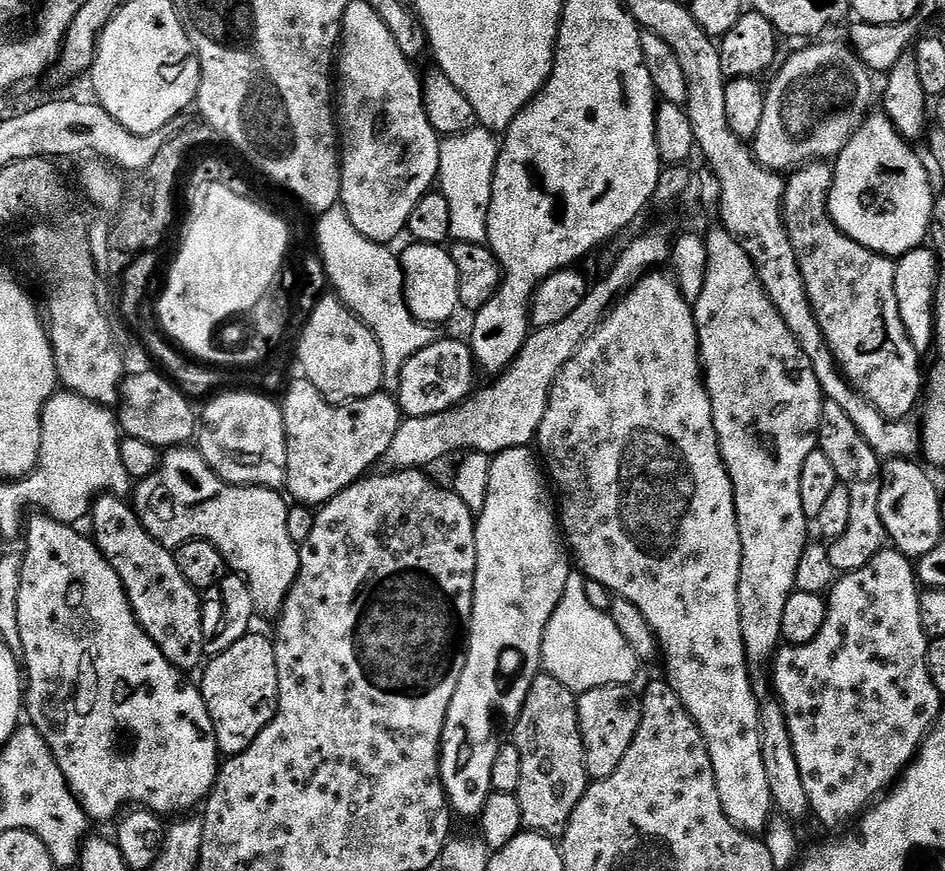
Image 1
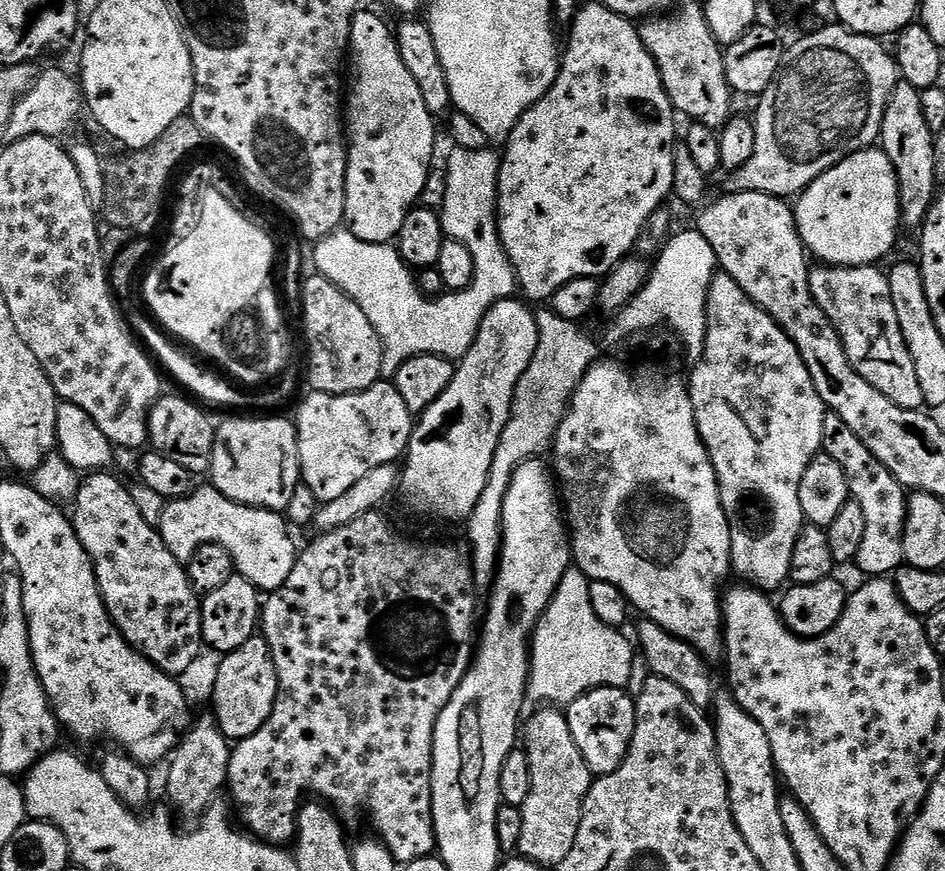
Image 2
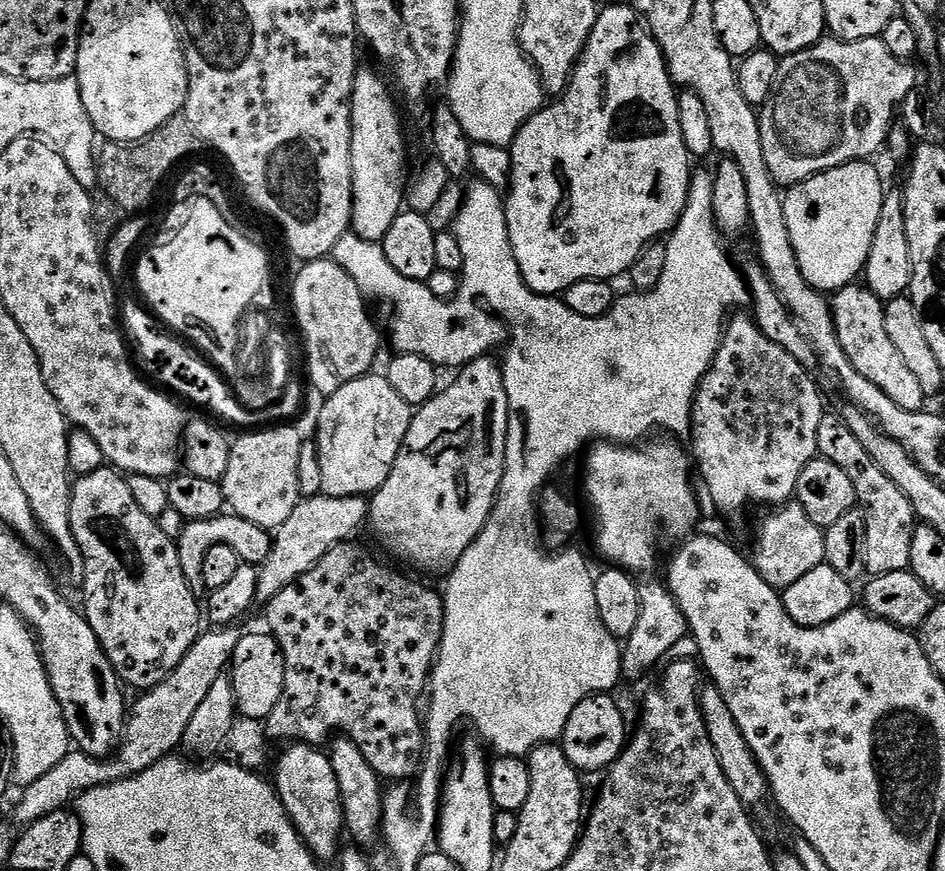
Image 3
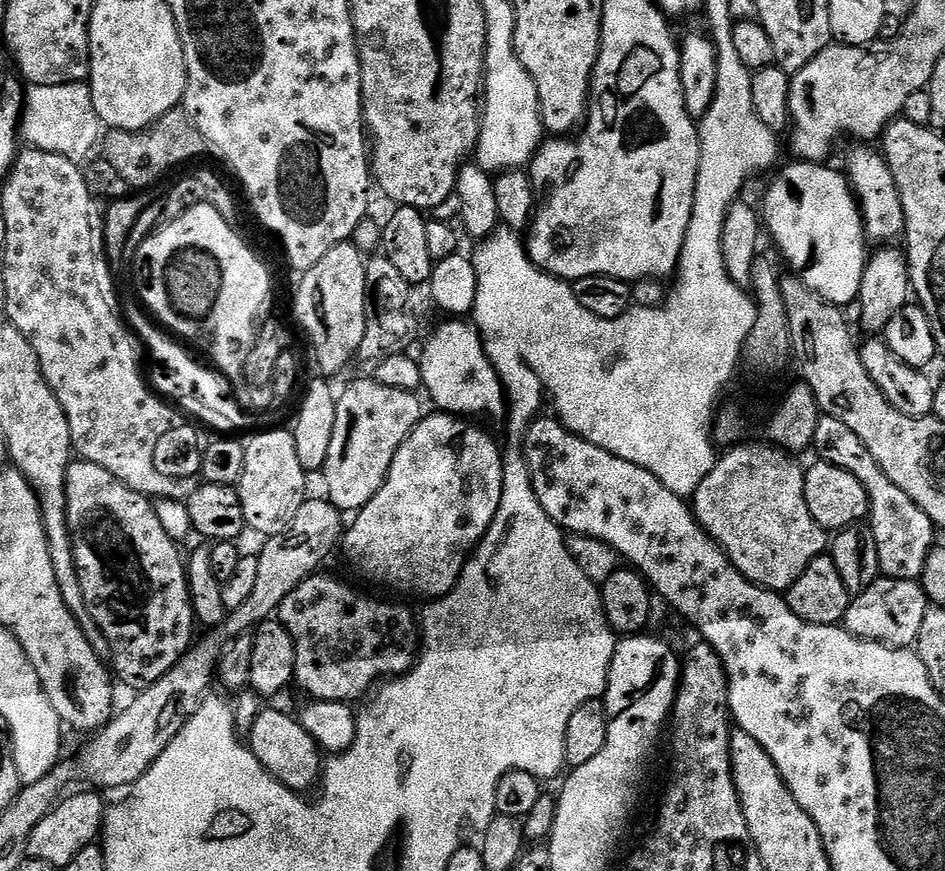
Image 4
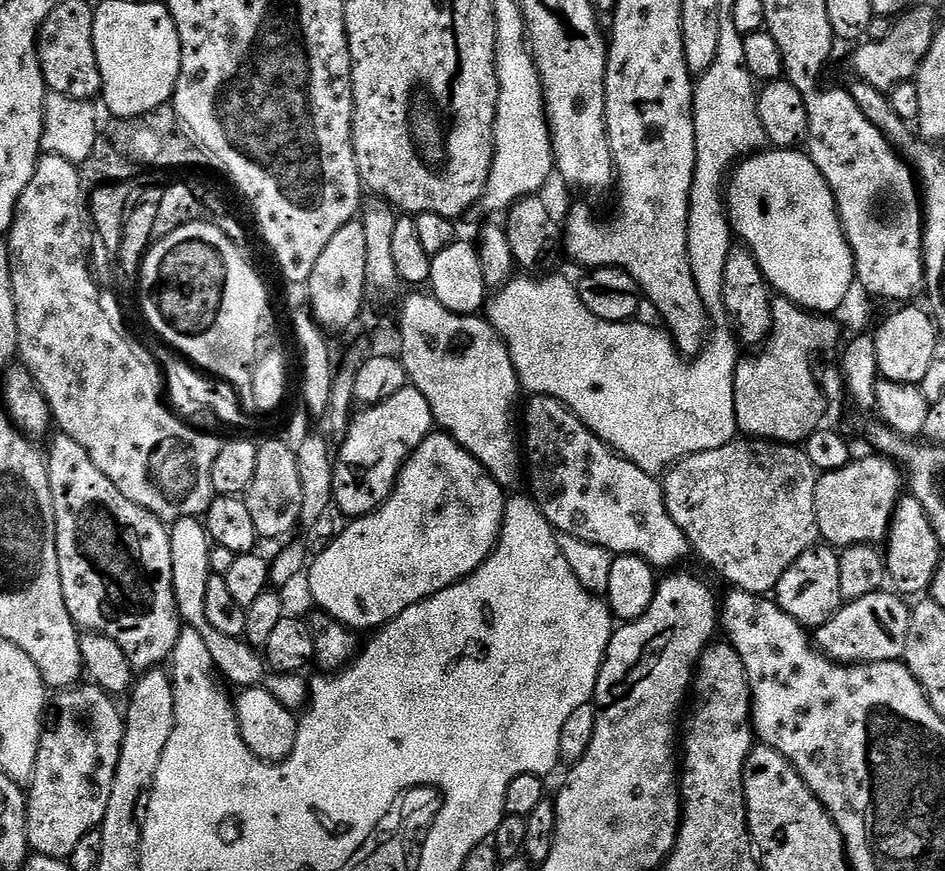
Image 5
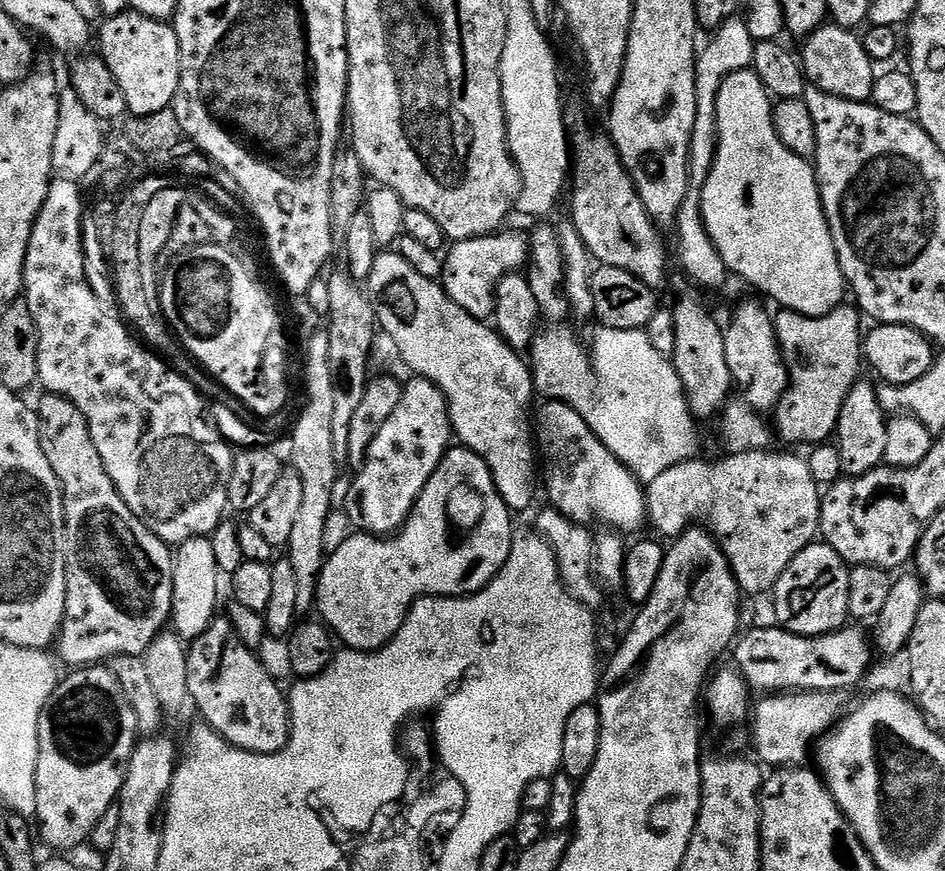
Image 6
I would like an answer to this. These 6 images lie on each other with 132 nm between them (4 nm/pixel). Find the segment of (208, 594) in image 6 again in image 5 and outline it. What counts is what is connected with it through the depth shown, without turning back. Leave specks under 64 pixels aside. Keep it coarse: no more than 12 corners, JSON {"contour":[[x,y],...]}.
{"contour":[[190,517],[169,529],[176,608],[209,647],[217,673],[259,687],[266,664],[206,618],[211,541]]}

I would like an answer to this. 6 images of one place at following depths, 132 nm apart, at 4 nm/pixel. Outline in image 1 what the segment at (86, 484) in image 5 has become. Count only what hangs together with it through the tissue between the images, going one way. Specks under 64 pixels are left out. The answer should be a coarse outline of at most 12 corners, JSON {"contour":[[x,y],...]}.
{"contour":[[97,496],[91,535],[142,630],[181,672],[205,659],[202,596],[135,507]]}

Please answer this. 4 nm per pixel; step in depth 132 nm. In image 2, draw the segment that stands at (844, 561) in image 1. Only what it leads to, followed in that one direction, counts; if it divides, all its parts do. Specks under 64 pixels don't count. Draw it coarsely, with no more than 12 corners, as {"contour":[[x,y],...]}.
{"contour":[[825,411],[823,455],[846,474],[866,530],[855,567],[884,578],[904,564],[906,490]]}

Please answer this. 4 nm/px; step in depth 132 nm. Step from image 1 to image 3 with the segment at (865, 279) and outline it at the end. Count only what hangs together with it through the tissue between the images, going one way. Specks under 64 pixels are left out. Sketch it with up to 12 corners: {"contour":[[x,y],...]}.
{"contour":[[857,282],[831,293],[854,370],[902,410],[926,397],[886,332],[885,301]]}

